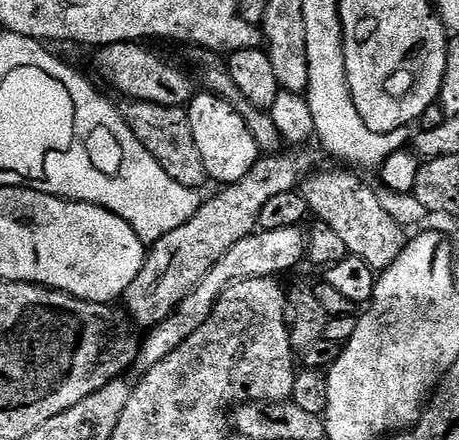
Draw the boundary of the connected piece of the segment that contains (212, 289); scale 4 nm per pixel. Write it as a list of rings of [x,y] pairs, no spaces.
[[[301,227],[288,230],[268,230],[267,232],[256,230],[248,238],[240,238],[240,242],[236,242],[236,246],[232,246],[232,250],[228,250],[228,254],[224,254],[224,258],[220,258],[220,262],[216,262],[216,266],[212,266],[208,274],[204,274],[204,278],[190,291],[188,298],[180,302],[177,310],[167,320],[160,322],[145,333],[146,340],[144,336],[140,344],[137,367],[147,370],[164,362],[164,358],[168,358],[168,354],[172,354],[176,346],[192,338],[192,334],[196,334],[196,330],[200,330],[200,326],[208,322],[216,302],[222,297],[224,290],[228,290],[228,286],[241,280],[264,278],[265,276],[282,278],[285,272],[292,271],[301,260],[305,261],[308,236],[305,231],[302,231]]]

